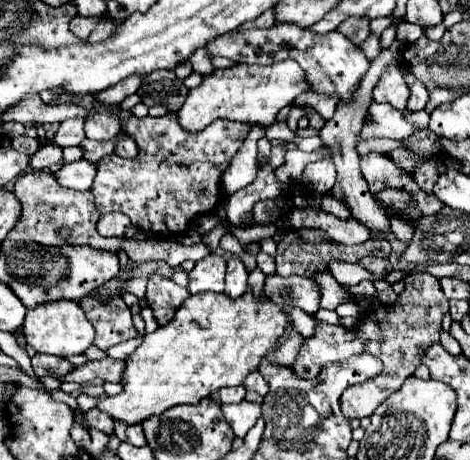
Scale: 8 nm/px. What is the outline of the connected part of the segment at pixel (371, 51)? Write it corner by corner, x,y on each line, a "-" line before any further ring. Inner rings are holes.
369,35
369,37
361,43
359,49
365,53
365,57
367,57
369,61
375,59
375,57
379,55
379,37
377,37
377,35

